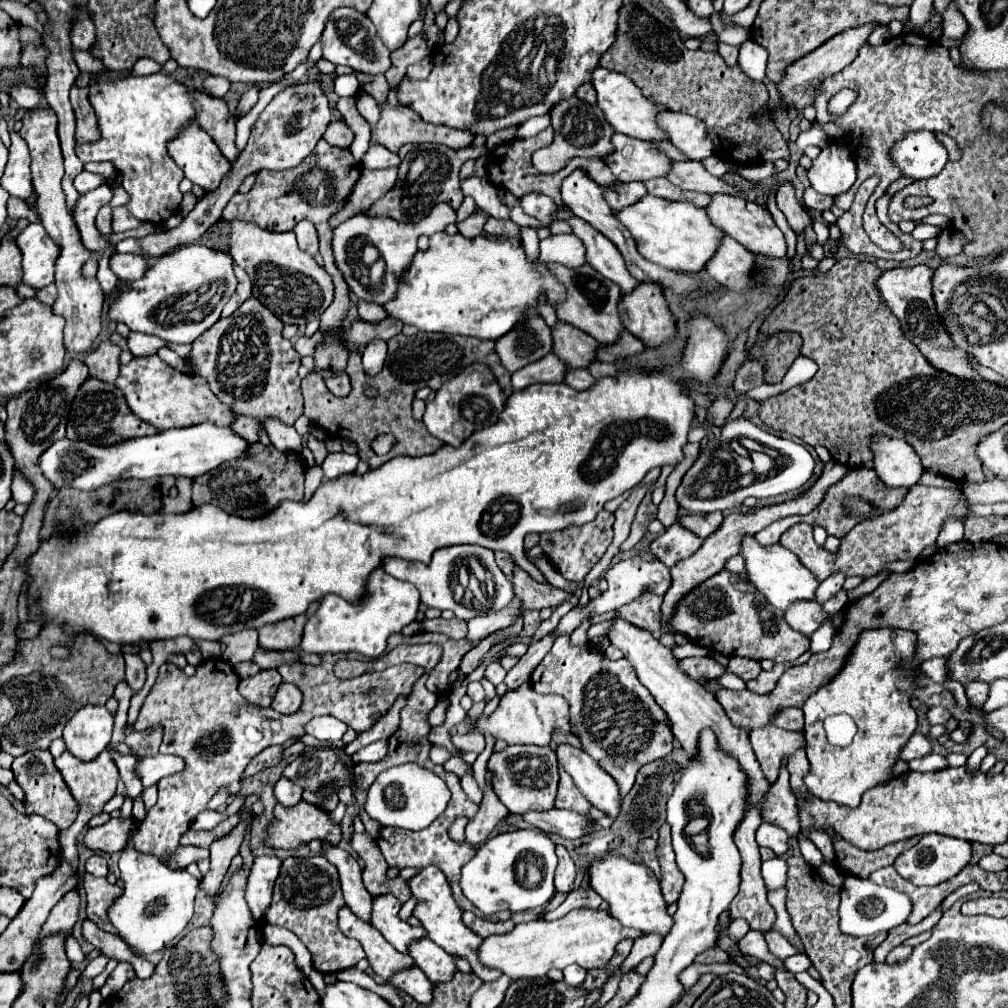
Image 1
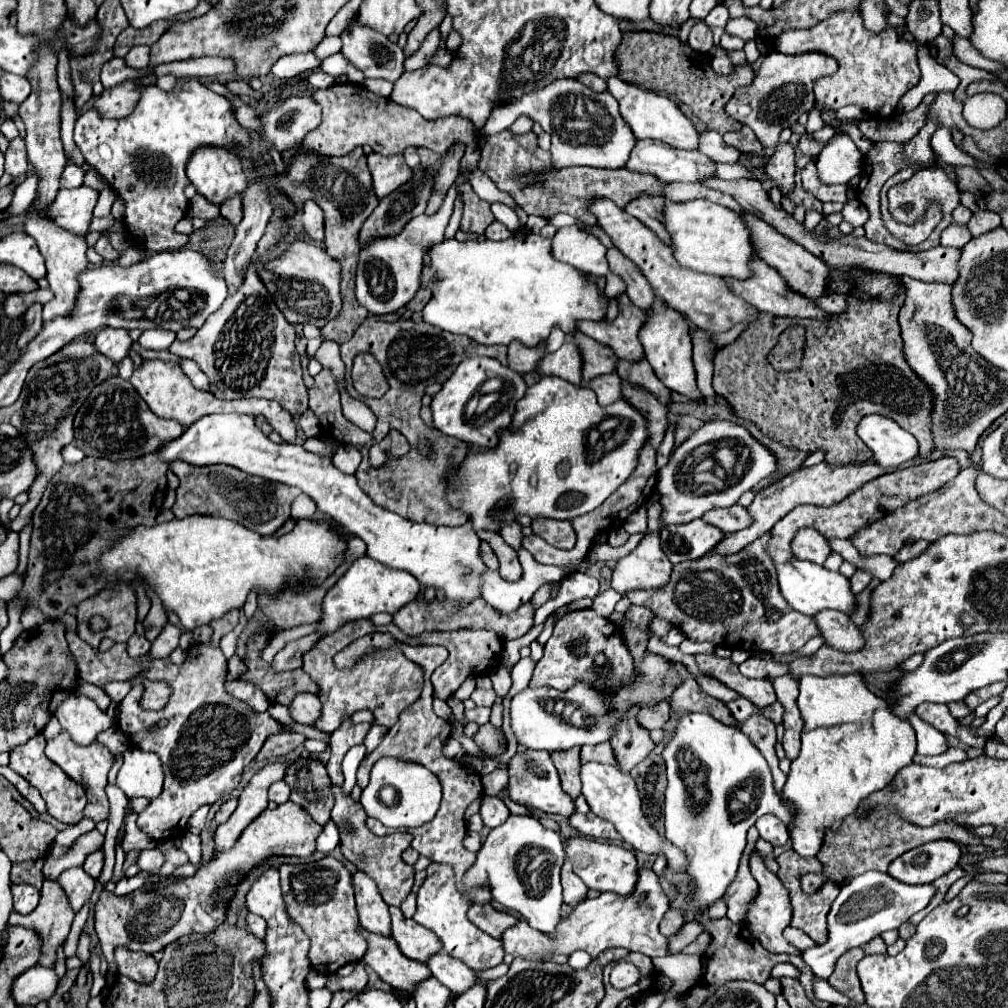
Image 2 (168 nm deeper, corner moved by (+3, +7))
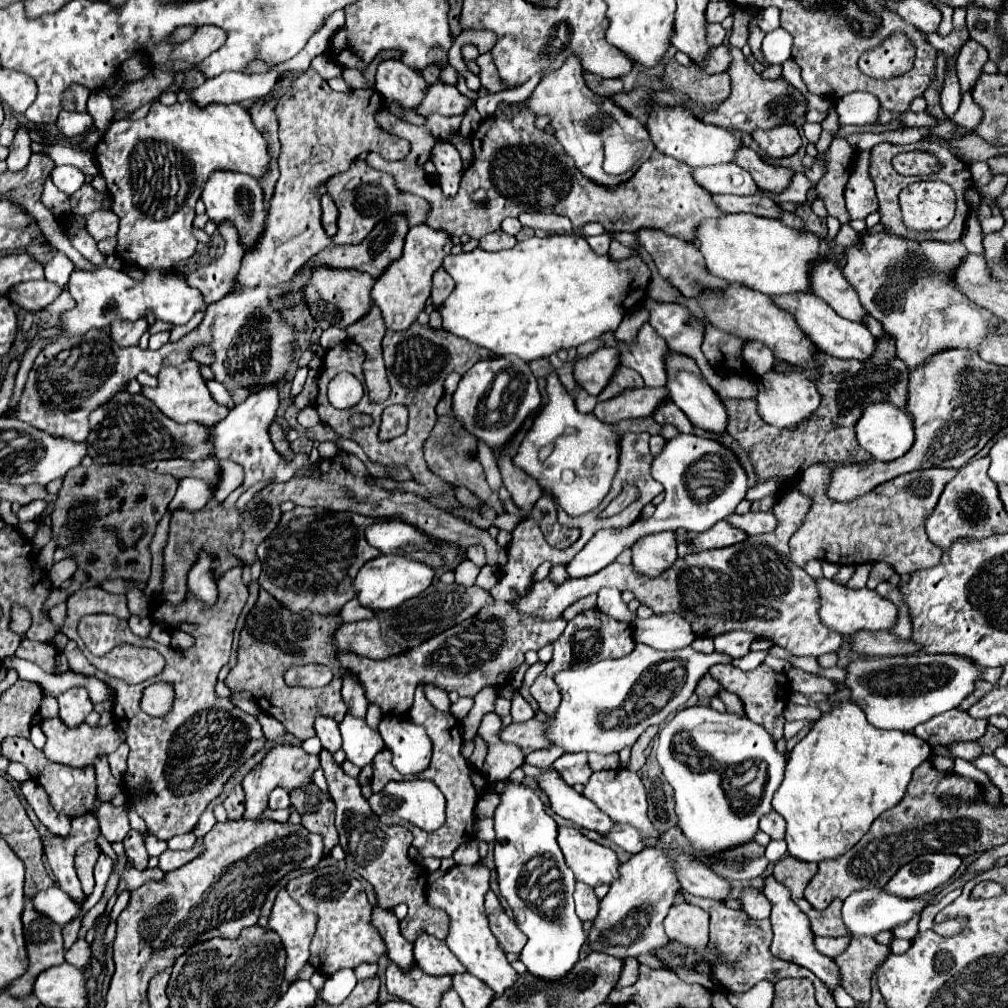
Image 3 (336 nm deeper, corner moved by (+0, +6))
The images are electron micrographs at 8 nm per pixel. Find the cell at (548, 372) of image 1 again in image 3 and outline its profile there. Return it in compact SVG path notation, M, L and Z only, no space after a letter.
M603 347L589 357L581 357L575 363L575 381L587 393L597 397L607 387L613 371L617 371L617 367L621 365L619 355L621 353L615 347Z

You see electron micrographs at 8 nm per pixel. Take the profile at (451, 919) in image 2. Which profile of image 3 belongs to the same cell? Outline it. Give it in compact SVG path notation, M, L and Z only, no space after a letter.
M479 863L471 867L455 865L443 877L439 877L429 885L427 901L429 905L443 909L451 917L449 935L445 939L449 949L457 955L457 959L467 967L471 975L475 975L477 979L487 983L497 995L501 995L505 993L505 989L513 987L513 983L517 983L519 975L507 961L503 949L499 947L495 935L489 929L487 913L483 907L483 897L487 891L489 891L489 869L485 865Z

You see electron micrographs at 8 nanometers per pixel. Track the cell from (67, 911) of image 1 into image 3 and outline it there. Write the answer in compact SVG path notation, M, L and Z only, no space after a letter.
M85 843L79 851L77 851L77 857L75 857L75 867L77 867L77 875L79 875L79 881L83 885L83 893L85 895L91 895L93 891L93 867L95 867L95 861L99 857L101 849L97 843Z

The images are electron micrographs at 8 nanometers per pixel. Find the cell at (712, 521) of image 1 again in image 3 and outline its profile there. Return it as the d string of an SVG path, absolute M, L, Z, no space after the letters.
M759 511L759 513L747 513L747 515L729 515L727 521L735 527L741 527L747 531L747 535L757 535L757 533L769 533L775 531L777 527L777 517L771 511Z

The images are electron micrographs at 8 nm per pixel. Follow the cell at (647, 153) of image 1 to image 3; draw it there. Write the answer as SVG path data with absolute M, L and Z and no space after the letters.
M737 163L711 165L711 167L695 167L693 175L697 183L709 193L731 193L731 195L757 195L759 187L753 183L749 171L739 167Z

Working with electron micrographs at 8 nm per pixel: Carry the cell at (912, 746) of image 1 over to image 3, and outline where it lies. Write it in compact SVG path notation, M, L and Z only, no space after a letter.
M953 743L951 747L947 747L953 755L961 757L961 759L967 759L967 761L973 761L977 757L983 755L983 749L979 743Z

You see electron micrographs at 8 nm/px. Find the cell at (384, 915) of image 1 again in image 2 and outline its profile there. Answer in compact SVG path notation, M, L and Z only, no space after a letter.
M390 906L390 918L392 918L392 938L396 940L404 956L418 962L426 962L432 954L440 952L442 942L438 940L438 936L432 930L424 928L422 924L408 920L400 908Z

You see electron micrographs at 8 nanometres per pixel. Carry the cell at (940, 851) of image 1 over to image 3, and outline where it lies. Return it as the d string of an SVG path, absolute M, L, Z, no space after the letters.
M927 853L905 867L901 867L893 879L885 885L885 891L899 895L901 899L915 899L931 893L939 885L947 883L961 865L961 857L945 853Z

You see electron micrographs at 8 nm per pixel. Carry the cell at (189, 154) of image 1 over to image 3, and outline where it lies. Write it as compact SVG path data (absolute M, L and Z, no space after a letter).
M215 171L209 177L209 181L205 183L201 199L207 207L209 221L213 221L215 225L229 221L237 227L239 243L243 245L245 251L249 247L253 247L253 243L257 243L257 235L261 235L261 231L265 231L265 219L267 219L269 211L267 211L267 205L265 205L263 189L261 189L257 179L243 175L243 173L233 173L233 171Z

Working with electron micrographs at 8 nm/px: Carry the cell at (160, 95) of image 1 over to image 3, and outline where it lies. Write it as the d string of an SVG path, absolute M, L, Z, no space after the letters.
M153 101L147 117L143 119L121 119L117 125L113 121L103 135L103 141L95 147L95 159L103 179L107 181L107 191L113 201L111 211L119 217L115 255L123 263L133 263L143 271L173 271L179 261L195 255L198 241L191 232L195 203L201 197L205 179L209 179L213 171L237 171L261 179L271 165L267 141L261 131L257 131L243 105L209 105L199 109L191 101L175 103L171 107Z

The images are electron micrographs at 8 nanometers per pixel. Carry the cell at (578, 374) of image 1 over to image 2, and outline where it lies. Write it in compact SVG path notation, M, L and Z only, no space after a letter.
M616 372L602 374L602 376L598 376L598 378L592 378L590 382L582 380L580 384L586 386L586 388L592 388L592 390L596 392L598 402L600 402L602 406L612 404L612 402L616 402L616 400L622 396L622 392L620 392L620 376L618 376Z

